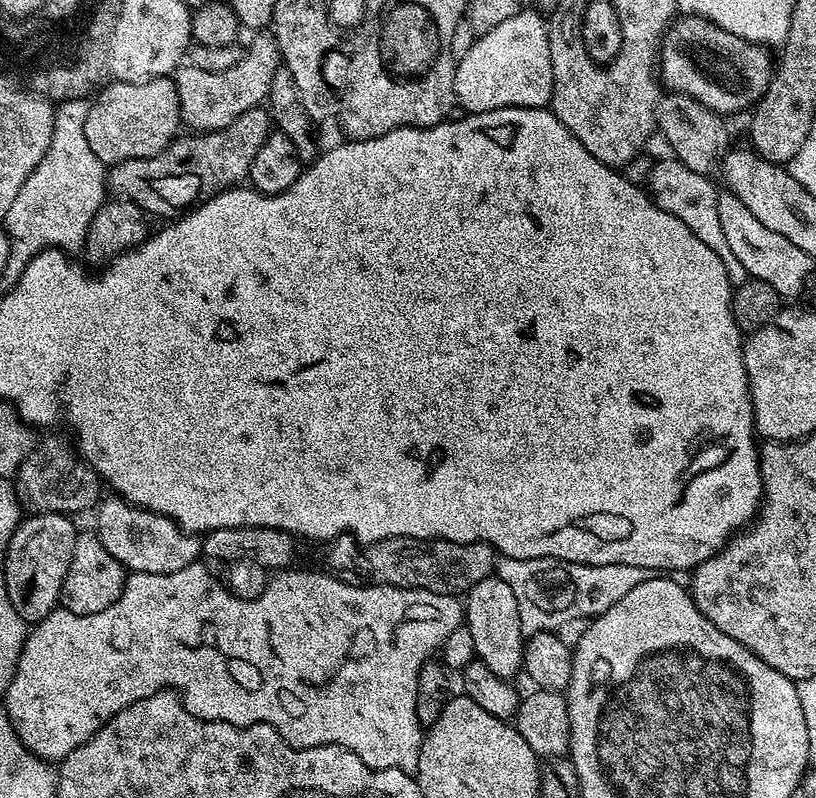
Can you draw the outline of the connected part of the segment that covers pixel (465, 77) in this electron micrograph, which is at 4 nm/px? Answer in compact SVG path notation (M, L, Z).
M525 10L494 30L477 35L466 58L456 62L456 103L468 114L495 108L543 108L552 98L552 67L545 19L539 11Z

